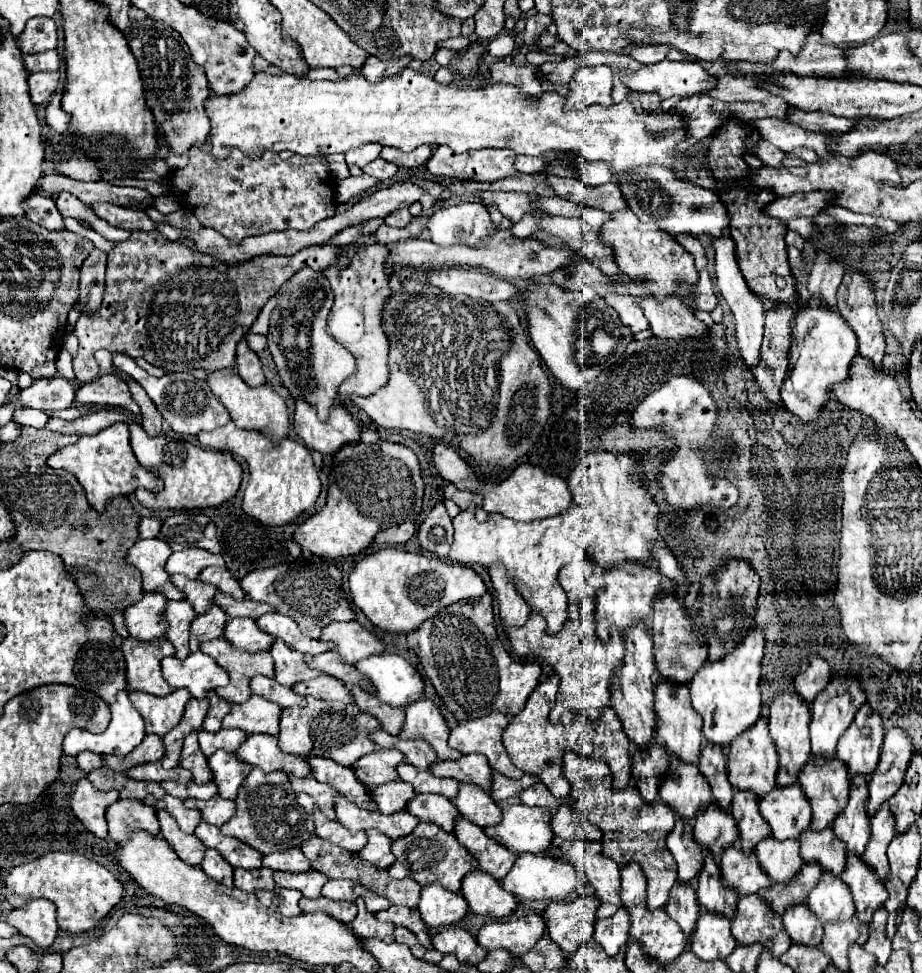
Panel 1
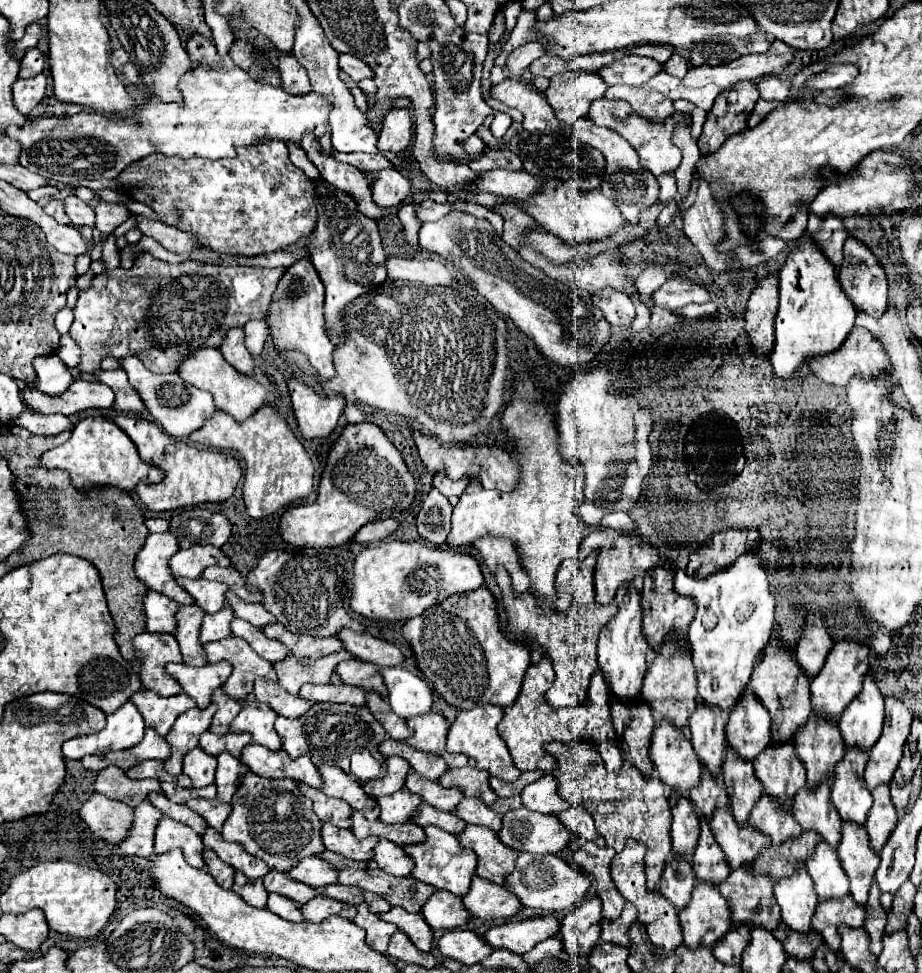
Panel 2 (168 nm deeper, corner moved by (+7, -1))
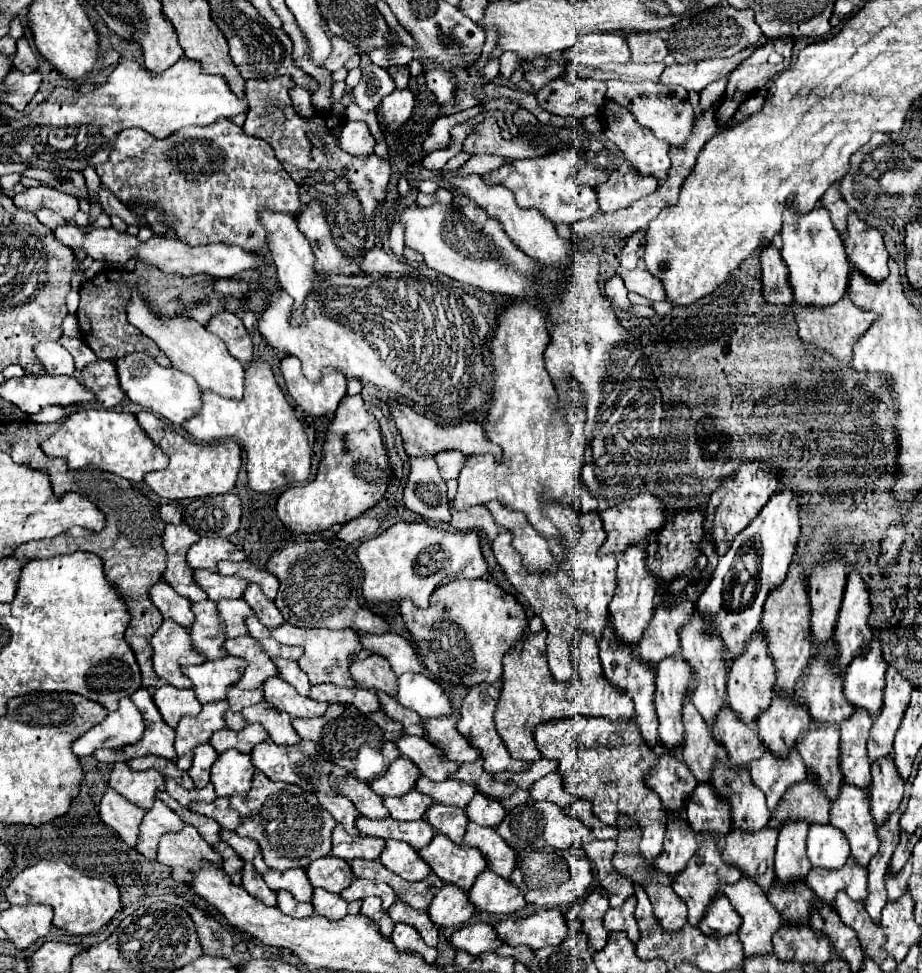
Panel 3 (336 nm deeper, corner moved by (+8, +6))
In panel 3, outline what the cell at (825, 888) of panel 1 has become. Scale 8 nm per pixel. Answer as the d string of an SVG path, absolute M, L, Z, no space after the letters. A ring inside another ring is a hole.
M810 824L808 832L808 860L812 866L836 870L846 864L850 856L848 840L832 824Z

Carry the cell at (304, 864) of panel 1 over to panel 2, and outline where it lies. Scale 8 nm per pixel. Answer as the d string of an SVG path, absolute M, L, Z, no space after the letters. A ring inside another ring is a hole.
M309 857L309 859L303 859L301 863L297 863L297 867L291 867L289 871L285 871L291 879L295 881L301 881L301 883L307 883L311 887L323 887L323 885L331 885L331 883L337 883L337 873L335 869L319 859L319 857Z

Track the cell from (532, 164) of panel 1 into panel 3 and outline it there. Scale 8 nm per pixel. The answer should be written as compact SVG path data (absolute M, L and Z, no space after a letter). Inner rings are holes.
M474 156L470 158L462 168L460 168L460 176L466 176L466 174L472 174L472 172L478 172L478 176L486 174L486 172L492 172L496 170L500 164L504 164L506 160L500 158L500 156Z

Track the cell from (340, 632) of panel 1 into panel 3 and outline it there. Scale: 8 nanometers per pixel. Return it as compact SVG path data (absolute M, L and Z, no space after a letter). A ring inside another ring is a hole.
M364 634L360 636L360 642L366 650L384 656L390 662L396 676L404 672L422 672L422 662L418 662L416 650L406 638L398 634L384 634L384 636Z

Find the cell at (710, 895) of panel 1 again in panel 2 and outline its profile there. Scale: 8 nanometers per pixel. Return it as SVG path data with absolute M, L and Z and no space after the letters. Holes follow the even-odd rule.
M701 823L701 835L693 855L693 871L697 881L709 881L713 885L721 885L731 873L729 865L723 859L721 847L713 839L709 823Z

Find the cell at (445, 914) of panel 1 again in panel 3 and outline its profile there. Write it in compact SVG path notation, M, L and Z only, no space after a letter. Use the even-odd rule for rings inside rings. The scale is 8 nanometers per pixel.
M446 884L436 898L432 900L428 914L436 926L458 926L472 918L476 912L474 904L468 900L468 894L458 886Z

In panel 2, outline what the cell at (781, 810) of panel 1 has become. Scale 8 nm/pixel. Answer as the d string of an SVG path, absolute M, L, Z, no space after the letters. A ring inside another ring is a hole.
M793 743L765 749L753 761L757 779L763 785L763 795L769 795L781 809L789 811L795 795L805 787L805 767L799 763Z

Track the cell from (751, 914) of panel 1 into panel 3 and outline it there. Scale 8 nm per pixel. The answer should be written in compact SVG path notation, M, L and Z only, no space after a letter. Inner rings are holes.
M764 828L764 832L728 832L724 838L722 856L728 864L740 868L752 876L764 892L774 884L774 850L776 850L776 828Z

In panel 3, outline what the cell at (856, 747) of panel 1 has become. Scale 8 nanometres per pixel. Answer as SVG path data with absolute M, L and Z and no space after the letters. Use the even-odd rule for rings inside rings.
M870 650L852 660L852 666L844 672L844 694L854 706L866 708L872 716L882 708L886 666L882 654Z

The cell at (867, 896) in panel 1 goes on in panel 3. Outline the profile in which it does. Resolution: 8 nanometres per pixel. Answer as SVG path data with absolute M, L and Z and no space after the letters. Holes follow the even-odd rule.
M842 784L840 796L830 810L830 824L846 834L854 860L862 866L868 866L870 858L878 852L880 846L876 824L870 814L868 792L852 788L852 784Z

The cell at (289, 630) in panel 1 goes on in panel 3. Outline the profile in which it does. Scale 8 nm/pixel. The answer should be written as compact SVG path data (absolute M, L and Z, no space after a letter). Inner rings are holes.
M282 624L278 628L272 628L272 636L280 644L304 648L304 656L298 660L298 664L308 674L310 684L316 686L316 684L324 684L324 682L332 682L332 684L344 686L344 688L354 688L356 686L356 682L350 676L350 664L352 664L352 656L362 650L362 644L360 644L360 636L356 632L352 632L350 628L339 630L327 628L306 629L296 628L292 624Z

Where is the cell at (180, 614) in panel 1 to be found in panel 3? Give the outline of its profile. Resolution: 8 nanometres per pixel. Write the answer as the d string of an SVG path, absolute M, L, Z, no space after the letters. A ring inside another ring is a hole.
M204 600L192 606L196 614L196 622L190 628L194 648L206 656L206 660L224 658L224 624L220 624L220 616L216 616L216 602Z

